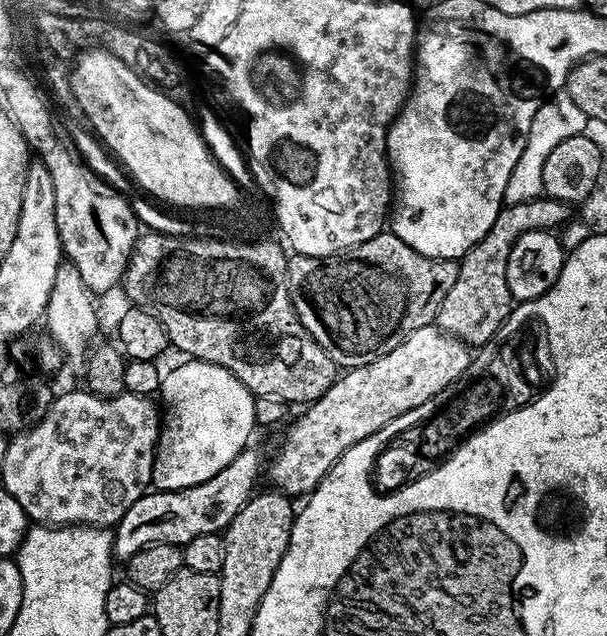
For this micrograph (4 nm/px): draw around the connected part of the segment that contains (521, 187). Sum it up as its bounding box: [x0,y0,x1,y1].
[504,94,589,205]

